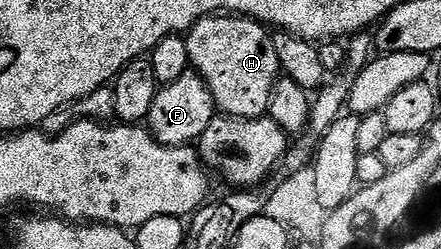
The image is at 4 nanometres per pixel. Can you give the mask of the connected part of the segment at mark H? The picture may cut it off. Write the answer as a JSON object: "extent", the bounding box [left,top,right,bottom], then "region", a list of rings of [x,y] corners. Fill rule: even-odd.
{"extent":[185,16,281,118],"region":[[[212,16],[202,18],[185,35],[189,48],[190,69],[203,78],[215,101],[216,111],[229,118],[261,118],[270,111],[275,83],[281,69],[274,47],[273,34],[263,23],[242,16]]]}

